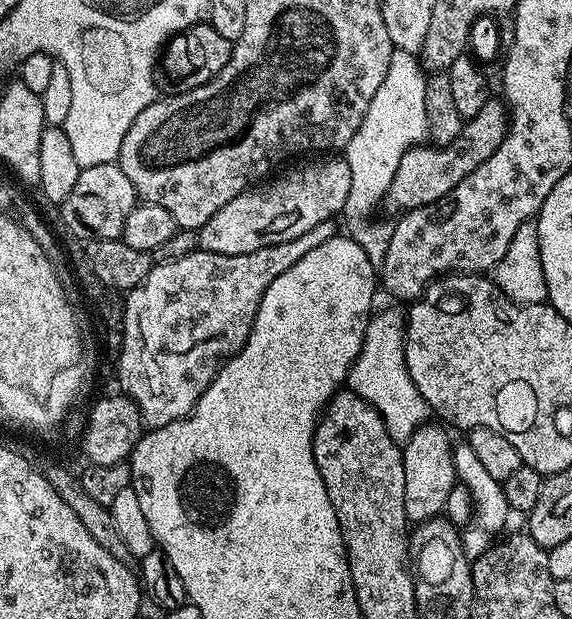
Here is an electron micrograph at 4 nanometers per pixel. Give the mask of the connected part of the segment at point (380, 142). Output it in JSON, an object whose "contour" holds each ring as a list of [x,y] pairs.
{"contour":[[[395,48],[392,62],[388,62],[388,74],[384,74],[380,90],[376,90],[372,97],[368,114],[364,114],[359,129],[344,149],[344,159],[348,162],[352,175],[348,199],[341,211],[342,218],[346,220],[345,231],[364,250],[364,254],[368,255],[375,270],[382,267],[393,225],[373,222],[372,212],[378,204],[380,206],[383,203],[404,154],[427,137],[428,110],[424,110],[426,78],[427,73],[415,53]]]}

